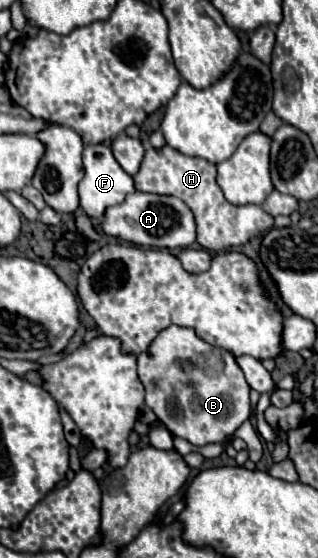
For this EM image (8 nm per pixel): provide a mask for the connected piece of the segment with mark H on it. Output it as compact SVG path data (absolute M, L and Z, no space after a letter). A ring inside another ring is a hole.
M150 146L146 150L142 166L138 174L134 176L134 186L140 192L168 194L168 196L176 196L184 200L196 218L198 244L204 250L222 252L226 248L250 242L252 238L260 238L270 228L274 228L274 218L268 212L264 212L262 206L256 206L256 204L236 206L224 198L222 188L216 184L216 164L214 162L180 154L178 150L170 146L162 146L162 148ZM216 224L218 224L218 234L216 234Z

